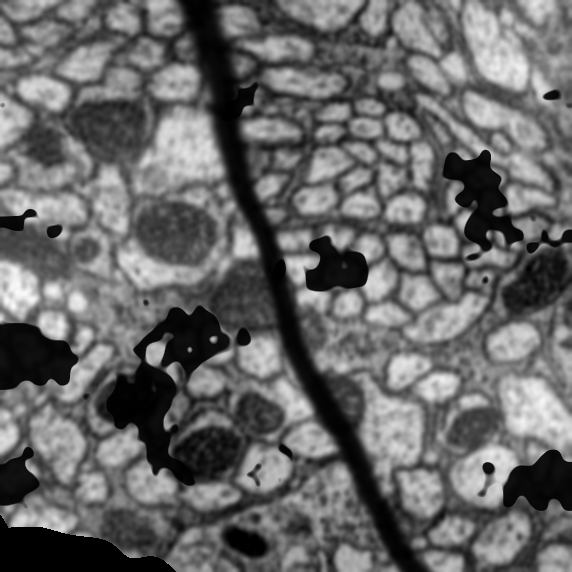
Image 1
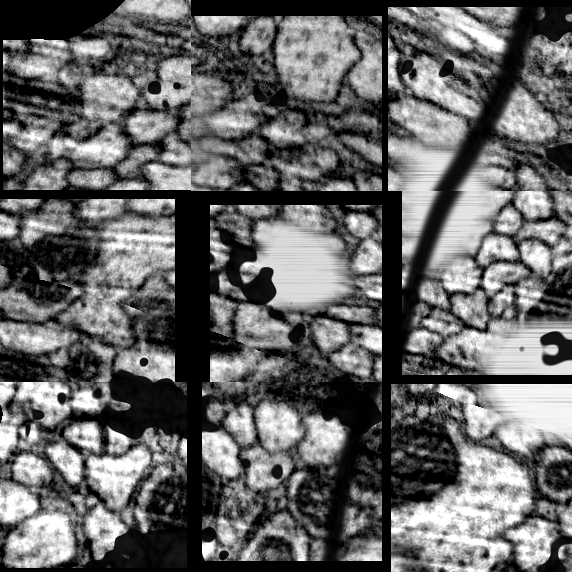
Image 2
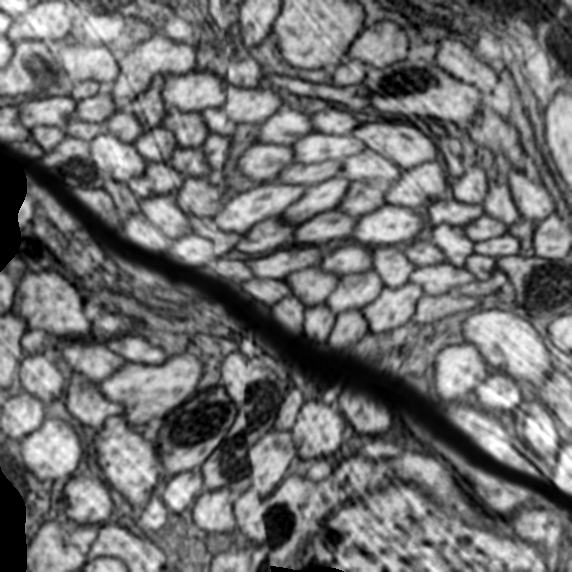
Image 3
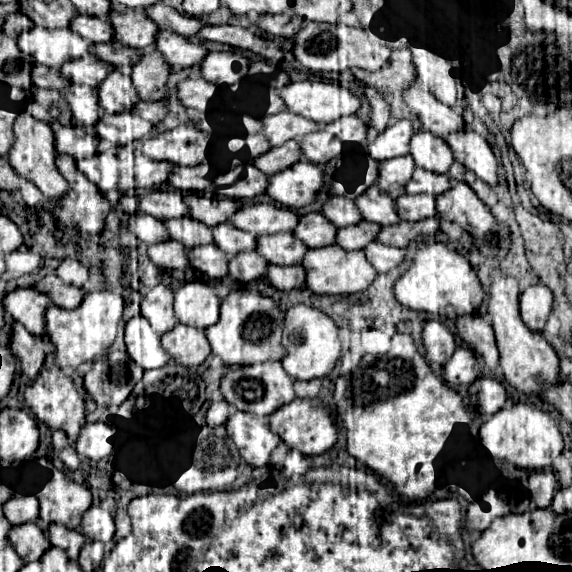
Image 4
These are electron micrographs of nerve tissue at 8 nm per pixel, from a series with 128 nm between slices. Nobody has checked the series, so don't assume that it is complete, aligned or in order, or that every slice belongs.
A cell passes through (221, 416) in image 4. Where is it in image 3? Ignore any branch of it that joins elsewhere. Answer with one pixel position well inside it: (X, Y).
(291, 406)

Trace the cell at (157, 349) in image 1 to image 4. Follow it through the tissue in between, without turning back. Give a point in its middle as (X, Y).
(143, 345)

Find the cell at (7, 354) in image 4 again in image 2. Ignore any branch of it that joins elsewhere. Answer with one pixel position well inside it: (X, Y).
(46, 541)

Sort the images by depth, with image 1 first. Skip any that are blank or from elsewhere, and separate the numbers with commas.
1, 2, 3, 4

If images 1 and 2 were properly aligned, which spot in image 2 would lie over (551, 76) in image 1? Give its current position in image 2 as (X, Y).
(551, 111)

